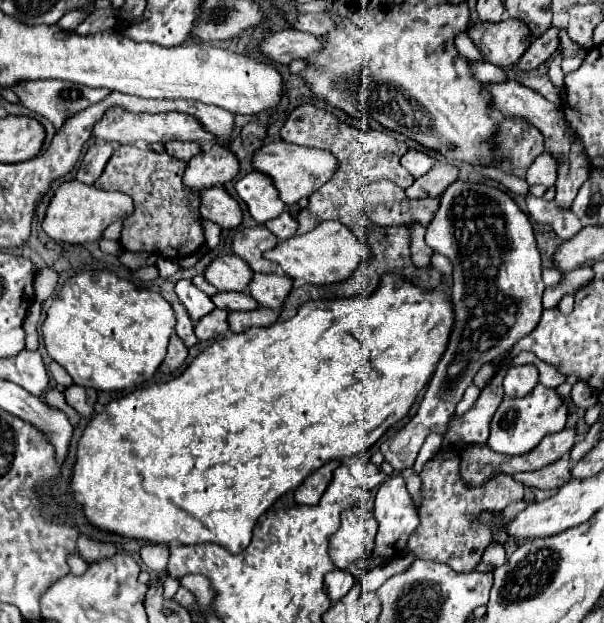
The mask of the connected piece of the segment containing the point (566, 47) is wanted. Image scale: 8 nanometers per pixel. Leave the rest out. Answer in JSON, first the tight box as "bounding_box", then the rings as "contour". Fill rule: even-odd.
{"bounding_box":[560,28,585,57],"contour":[[[565,28],[560,29],[560,47],[563,57],[570,57],[576,54],[584,54],[585,50],[580,48],[575,42],[573,42],[568,34],[567,30]]]}

